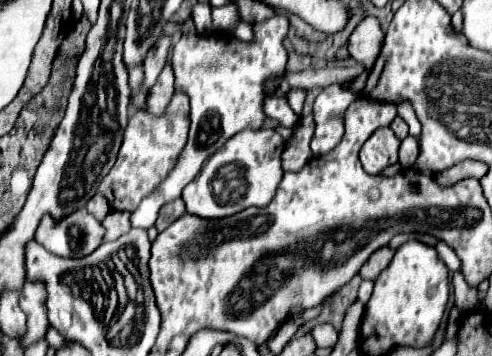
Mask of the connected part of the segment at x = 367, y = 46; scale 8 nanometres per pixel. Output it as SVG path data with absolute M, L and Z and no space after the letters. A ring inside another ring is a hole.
M367 16L352 32L348 41L348 51L350 56L361 62L365 68L373 68L381 46L383 46L383 36L385 32L381 30L381 24L377 18Z

